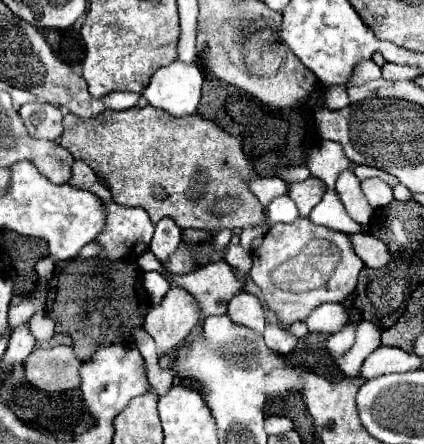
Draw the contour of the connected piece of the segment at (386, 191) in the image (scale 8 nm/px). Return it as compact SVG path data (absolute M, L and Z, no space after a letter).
M366 178L362 180L362 192L366 194L372 208L382 208L394 200L392 186L388 186L380 178Z

